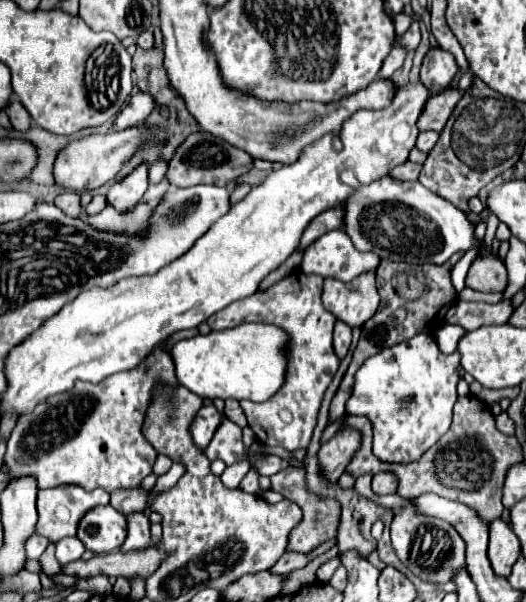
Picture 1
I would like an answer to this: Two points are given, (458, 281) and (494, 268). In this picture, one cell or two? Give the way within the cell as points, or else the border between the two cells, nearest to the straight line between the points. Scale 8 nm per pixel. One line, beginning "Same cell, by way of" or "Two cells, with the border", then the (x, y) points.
Two cells, with the border (466, 285), (465, 280), (467, 279), (469, 268), (473, 264), (473, 260), (479, 255)

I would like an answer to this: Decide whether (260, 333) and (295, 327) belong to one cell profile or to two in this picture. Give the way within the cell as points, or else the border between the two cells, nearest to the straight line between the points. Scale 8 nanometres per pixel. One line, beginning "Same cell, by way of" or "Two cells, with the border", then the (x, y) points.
Two cells, with the border (212, 331), (234, 328), (246, 323), (261, 323), (272, 324), (286, 332), (286, 378), (284, 379), (284, 384), (269, 400), (264, 402), (240, 401)

